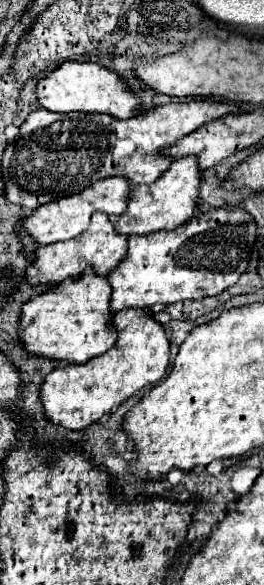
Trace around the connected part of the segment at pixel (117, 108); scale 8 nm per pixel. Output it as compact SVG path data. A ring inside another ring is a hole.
M65 61L37 83L37 103L41 109L55 113L107 113L117 119L129 119L141 111L141 99L125 87L115 71L99 67L97 63Z

